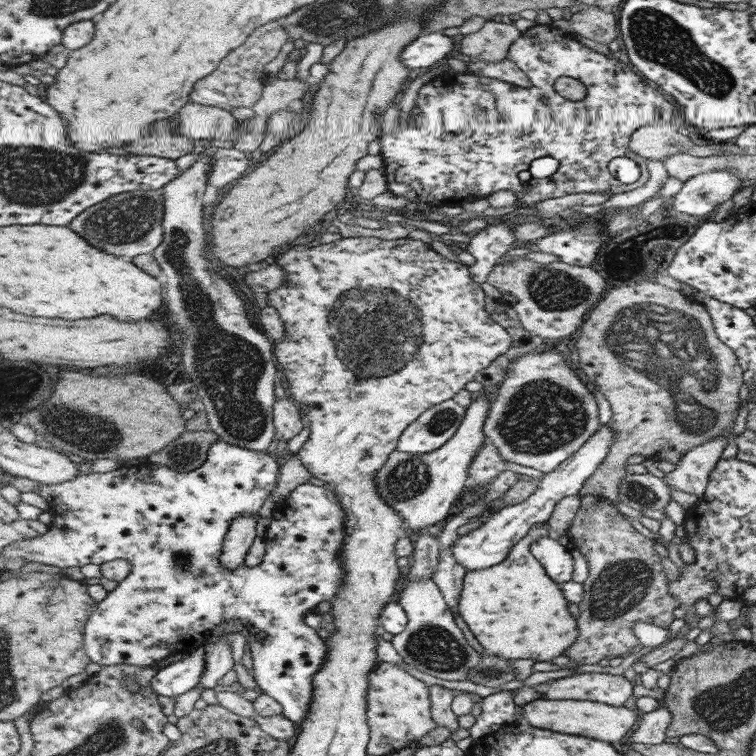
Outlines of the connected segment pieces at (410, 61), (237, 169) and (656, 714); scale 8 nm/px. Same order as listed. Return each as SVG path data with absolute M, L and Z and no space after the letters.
M438 31L429 34L425 32L413 43L413 46L410 44L407 47L402 54L402 60L407 67L431 69L437 62L451 56L453 50L455 50L453 38Z
M234 146L231 148L211 147L204 152L213 160L213 171L209 175L208 184L215 186L216 191L225 186L233 186L254 167L250 162L250 156Z
M668 706L659 707L653 712L644 713L629 737L632 743L664 744L673 715Z

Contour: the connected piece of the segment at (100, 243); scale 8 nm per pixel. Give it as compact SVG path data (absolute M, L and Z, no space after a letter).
M135 190L109 198L103 203L88 208L69 224L89 244L95 244L107 254L135 258L157 250L164 239L165 200L161 190Z

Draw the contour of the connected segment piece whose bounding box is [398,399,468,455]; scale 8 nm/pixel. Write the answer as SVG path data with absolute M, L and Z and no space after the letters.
M448 400L429 408L407 427L399 441L398 450L422 455L438 451L458 431L465 419L468 407Z

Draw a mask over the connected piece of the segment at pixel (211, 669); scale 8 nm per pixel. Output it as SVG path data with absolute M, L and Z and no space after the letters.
M219 640L214 645L207 645L206 668L200 686L213 689L219 680L233 668L233 648L229 642Z

